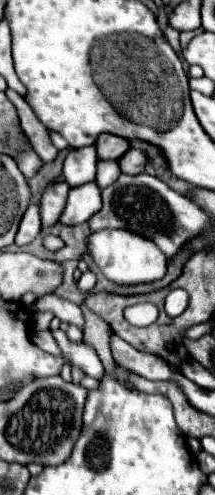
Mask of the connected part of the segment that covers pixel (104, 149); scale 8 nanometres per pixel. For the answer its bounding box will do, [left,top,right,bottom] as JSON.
[98,134,130,160]

